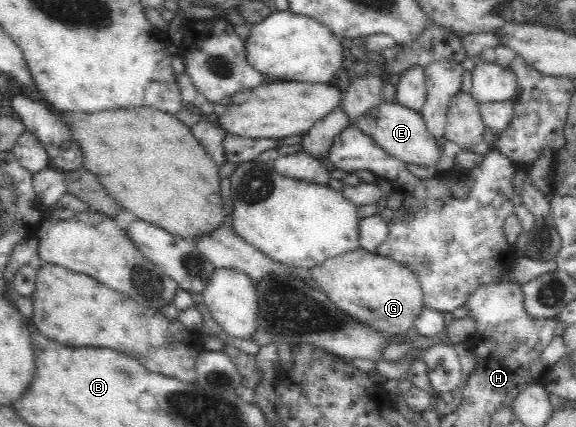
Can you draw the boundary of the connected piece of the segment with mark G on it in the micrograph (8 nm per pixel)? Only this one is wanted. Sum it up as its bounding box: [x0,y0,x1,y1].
[306,248,425,336]

